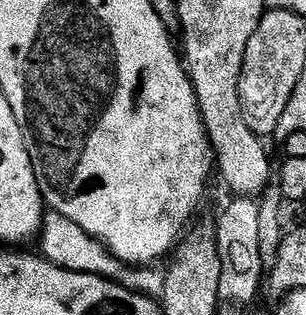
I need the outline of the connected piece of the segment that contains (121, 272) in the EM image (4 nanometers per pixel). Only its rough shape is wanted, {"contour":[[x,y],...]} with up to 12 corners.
{"contour":[[44,214],[41,254],[53,265],[163,294],[165,274],[113,257],[69,217]]}

